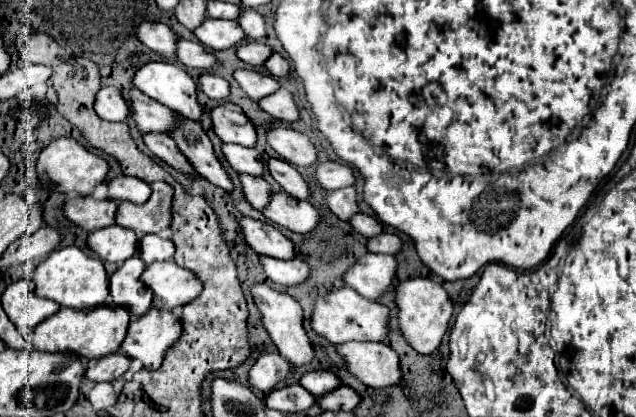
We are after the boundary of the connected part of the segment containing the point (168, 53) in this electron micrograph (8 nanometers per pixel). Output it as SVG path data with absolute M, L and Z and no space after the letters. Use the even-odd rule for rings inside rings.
M142 22L138 26L136 34L144 46L148 46L156 54L160 54L164 60L178 62L176 50L178 50L180 36L172 28L168 28L166 24L160 24L160 22Z

